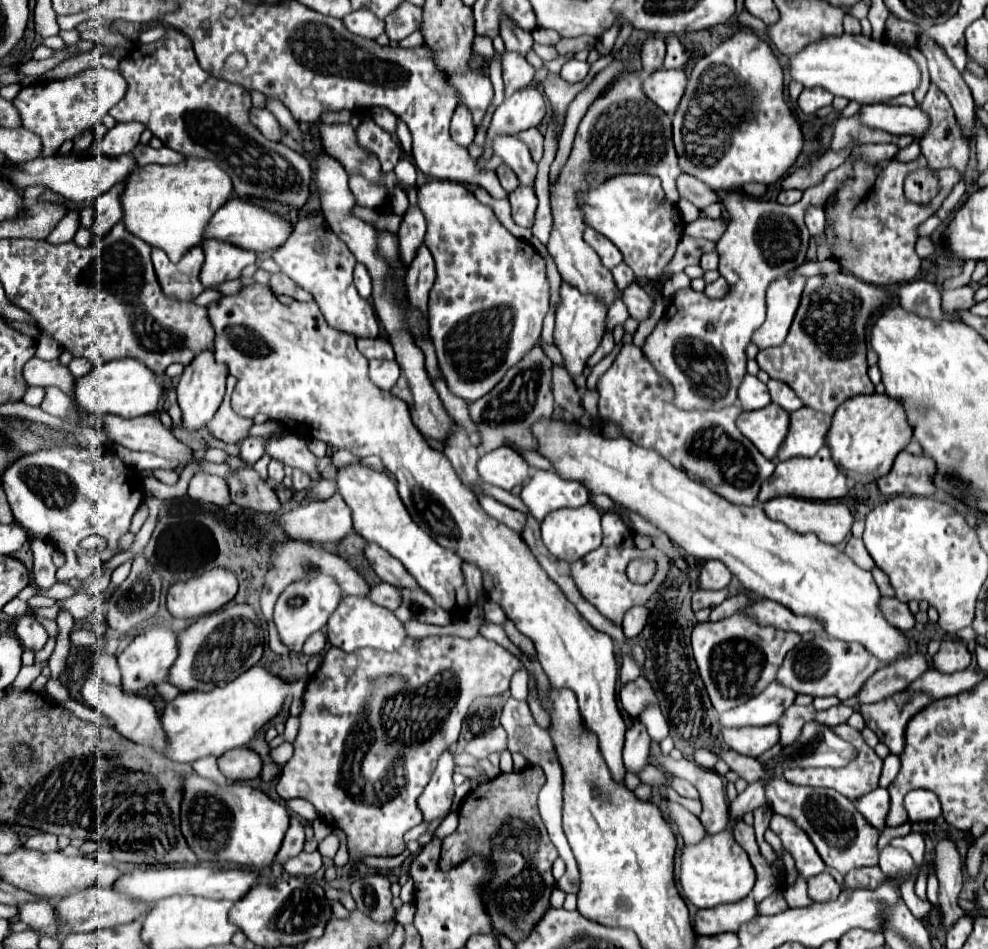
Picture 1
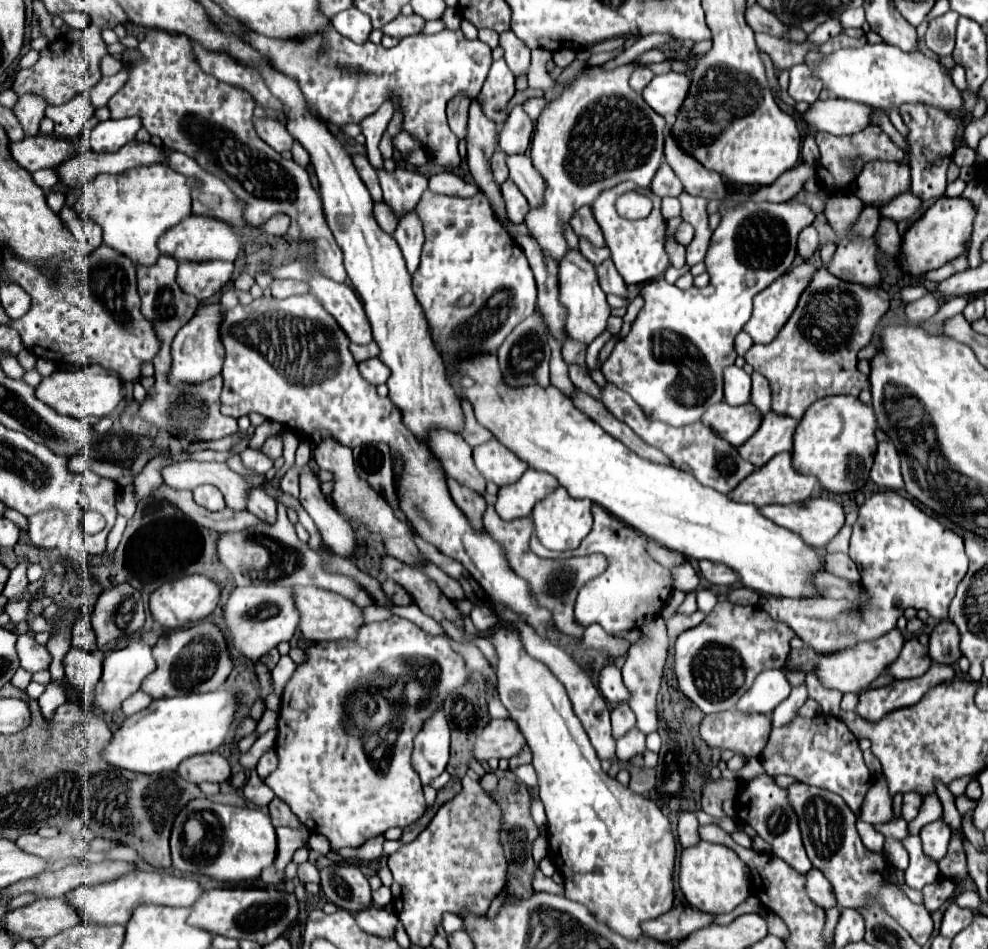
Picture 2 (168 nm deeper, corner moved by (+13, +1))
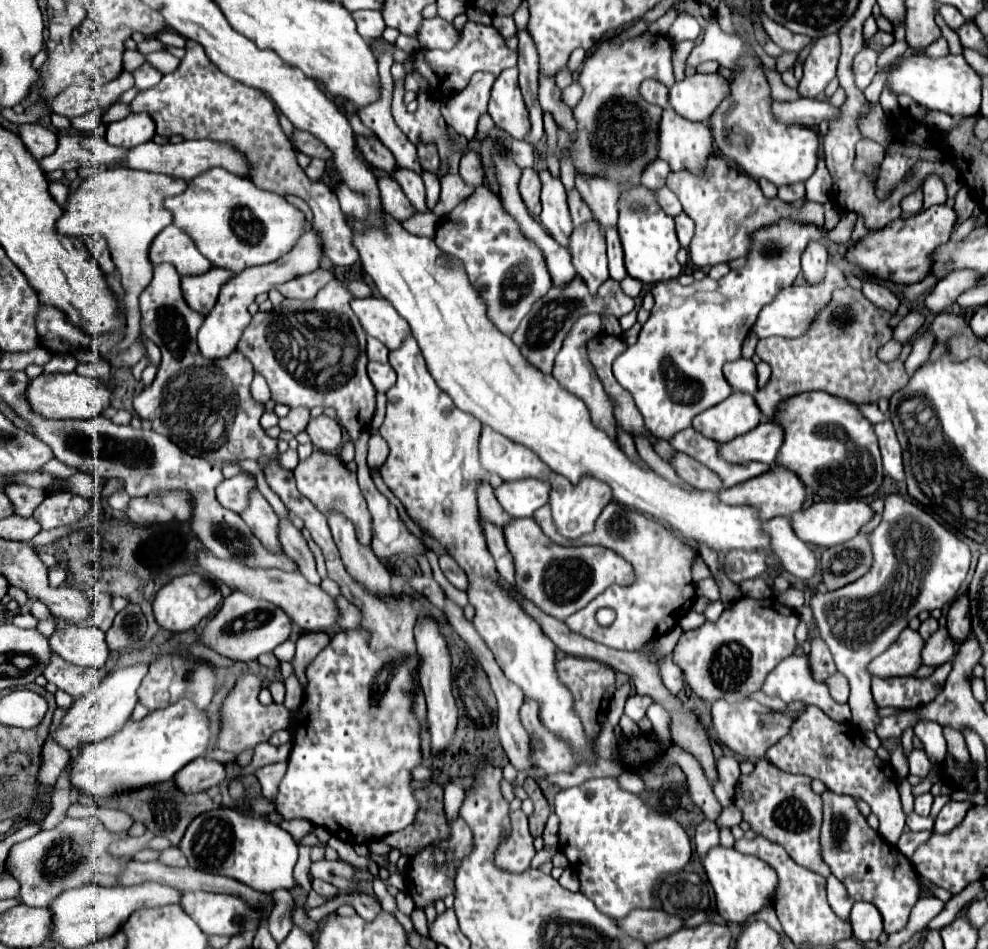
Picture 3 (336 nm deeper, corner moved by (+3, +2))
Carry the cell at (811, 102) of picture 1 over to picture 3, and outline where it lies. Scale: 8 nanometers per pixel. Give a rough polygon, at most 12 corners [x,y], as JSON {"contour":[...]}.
{"contour":[[822,36],[798,92],[816,98],[836,76],[838,36]]}

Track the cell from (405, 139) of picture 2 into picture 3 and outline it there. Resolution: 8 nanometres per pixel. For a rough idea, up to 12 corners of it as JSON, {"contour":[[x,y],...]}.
{"contour":[[418,144],[422,170],[436,176],[440,158],[434,144]]}

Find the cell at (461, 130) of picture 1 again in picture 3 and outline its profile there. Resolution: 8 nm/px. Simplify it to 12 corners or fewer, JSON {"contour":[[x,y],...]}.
{"contour":[[476,72],[442,102],[444,120],[472,142],[494,76]]}

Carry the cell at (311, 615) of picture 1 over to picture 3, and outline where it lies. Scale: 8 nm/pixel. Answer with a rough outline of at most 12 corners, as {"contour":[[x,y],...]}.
{"contour":[[234,590],[202,642],[240,662],[292,634],[280,606]]}

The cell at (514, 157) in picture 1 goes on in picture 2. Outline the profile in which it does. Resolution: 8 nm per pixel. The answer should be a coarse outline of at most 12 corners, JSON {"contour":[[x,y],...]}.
{"contour":[[510,155],[510,179],[530,207],[544,203],[546,181],[530,157]]}

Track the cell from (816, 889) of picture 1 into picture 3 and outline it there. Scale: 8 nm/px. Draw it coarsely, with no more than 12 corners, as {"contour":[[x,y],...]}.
{"contour":[[830,874],[828,904],[842,920],[848,920],[854,900],[844,884]]}

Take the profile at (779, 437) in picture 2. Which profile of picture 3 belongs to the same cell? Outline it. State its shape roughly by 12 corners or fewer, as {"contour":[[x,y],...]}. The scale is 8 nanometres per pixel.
{"contour":[[762,420],[752,432],[720,444],[726,462],[772,464],[784,430]]}

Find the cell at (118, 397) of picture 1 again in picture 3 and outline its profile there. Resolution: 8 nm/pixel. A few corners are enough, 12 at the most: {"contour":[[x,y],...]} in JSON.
{"contour":[[40,374],[26,398],[46,418],[94,418],[112,388],[72,374]]}

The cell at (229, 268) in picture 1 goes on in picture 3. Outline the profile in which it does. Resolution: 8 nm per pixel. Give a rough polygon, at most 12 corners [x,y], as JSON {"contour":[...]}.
{"contour":[[210,268],[206,274],[182,276],[190,308],[208,314],[222,284],[236,272]]}

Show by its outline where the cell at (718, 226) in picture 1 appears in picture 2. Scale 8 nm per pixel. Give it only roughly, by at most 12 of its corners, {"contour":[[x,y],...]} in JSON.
{"contour":[[680,223],[674,239],[680,245],[688,245],[694,237],[694,229],[688,223]]}

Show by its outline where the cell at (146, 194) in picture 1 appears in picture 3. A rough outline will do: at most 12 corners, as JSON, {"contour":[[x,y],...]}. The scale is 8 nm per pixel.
{"contour":[[106,168],[68,196],[60,234],[100,234],[122,276],[124,340],[140,335],[138,296],[152,240],[172,224],[166,196],[188,182]]}

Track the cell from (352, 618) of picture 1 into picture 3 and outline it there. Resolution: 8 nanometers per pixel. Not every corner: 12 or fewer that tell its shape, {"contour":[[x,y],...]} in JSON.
{"contour":[[208,550],[204,570],[280,604],[306,632],[338,626],[336,598],[300,574],[248,568]]}

